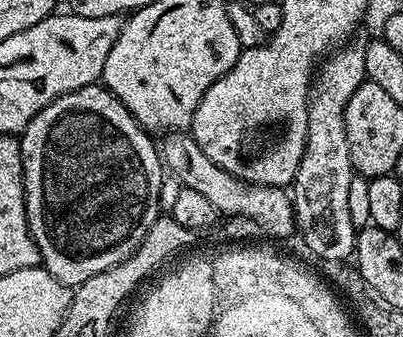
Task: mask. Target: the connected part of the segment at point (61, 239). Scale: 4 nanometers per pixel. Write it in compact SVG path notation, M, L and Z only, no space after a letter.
M101 83L89 84L80 90L72 90L68 94L60 94L28 126L20 133L20 143L22 145L22 181L24 182L24 198L26 199L26 217L32 238L38 247L41 267L52 273L60 283L67 286L77 286L92 278L93 275L100 274L110 267L116 266L120 262L128 259L140 246L145 238L149 227L160 215L158 209L158 195L162 192L162 176L164 177L164 165L160 159L159 149L153 144L151 133L142 128L134 121L134 116L126 109L116 97L108 91Z

